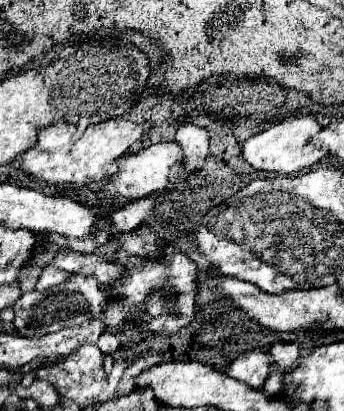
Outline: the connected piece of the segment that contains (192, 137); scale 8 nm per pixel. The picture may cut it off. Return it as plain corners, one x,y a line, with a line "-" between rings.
185,124
177,130
175,134
175,142
181,144
183,148
183,162
177,162
177,166
173,166
171,170
171,176
169,176
169,190
165,192
171,192
179,186
179,174
181,170
189,170
189,172
199,172
203,168
203,162
209,154
209,138
207,138
207,132
199,126
193,126
193,124

